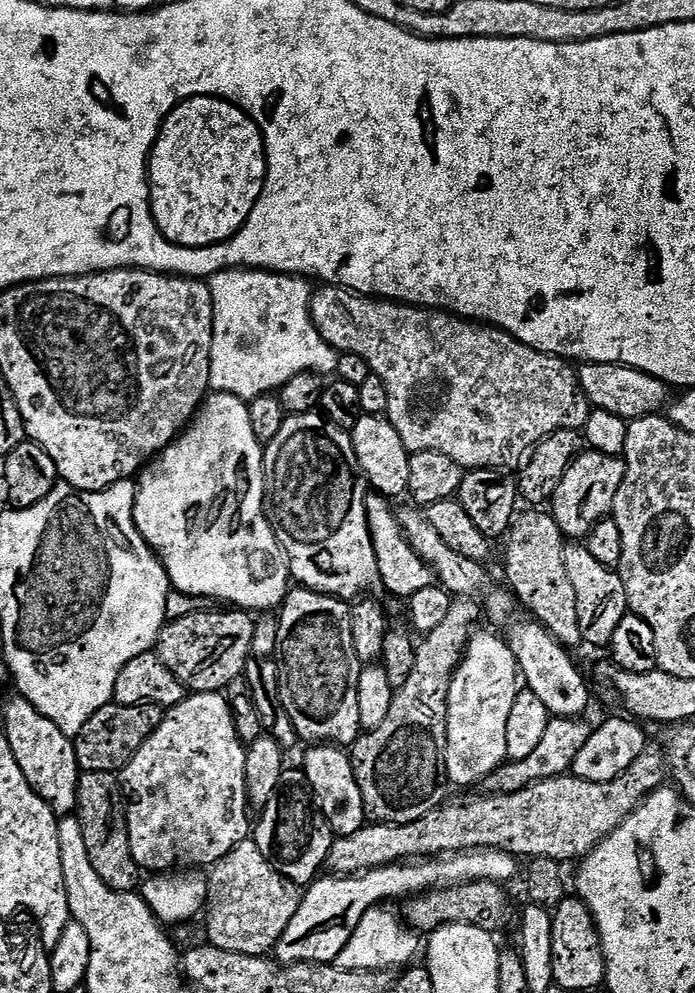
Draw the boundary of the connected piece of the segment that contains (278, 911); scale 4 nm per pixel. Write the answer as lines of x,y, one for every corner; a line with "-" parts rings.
252,864
250,868
252,878
246,884
240,884
238,878
220,878
222,874
215,874
220,884
214,884
214,894
226,894
228,898
206,898
206,914
208,912
208,938
207,943
222,950
236,951
238,954
263,957
275,949
282,938
290,918
294,918
298,903
298,892
280,872
269,864

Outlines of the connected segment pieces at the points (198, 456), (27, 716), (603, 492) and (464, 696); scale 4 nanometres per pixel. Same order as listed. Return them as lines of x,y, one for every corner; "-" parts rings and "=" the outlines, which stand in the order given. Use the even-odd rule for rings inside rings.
212,392
175,441
139,473
132,513
136,529
160,557
175,591
229,600
240,610
276,610
290,591
290,577
282,549
264,515
264,448
248,408
234,394
=
19,694
13,696
13,700
8,700
4,704
4,728
2,728
2,734
8,739
8,745
22,770
22,774
28,779
32,789
50,805
57,817
75,813
76,791
79,788
81,770
76,761
76,745
73,737
62,734
62,730
58,730
58,726
54,726
54,722
50,722
50,718
42,715
23,696
=
593,450
583,451
564,469
550,494
553,525
571,539
579,539
593,519
607,515
615,482
622,478
622,462
=
487,631
475,635
463,660
449,677
444,694
442,766
452,783
473,787
505,762
503,734
518,692
516,682
518,684
517,665
509,643

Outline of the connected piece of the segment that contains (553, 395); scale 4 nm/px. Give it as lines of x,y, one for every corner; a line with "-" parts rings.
320,286
320,289
317,287
312,294
310,313
312,325
316,327
318,334
331,348
335,348
340,354
349,352
349,357
352,358
361,356
368,363
375,376
381,379
388,395
387,419
391,421
394,430
399,434
401,442
409,453
437,452
438,454
446,454
446,458
450,458
464,470
485,466
504,470
515,465
516,461
524,455
525,448
528,448
534,441
542,438
547,432
552,432
555,428
569,427
573,423
572,419
576,416
576,410
578,410
577,393
574,391
565,369
557,361
548,360
545,356
535,356
526,351
525,348
519,348
517,344
512,344
499,335
489,334
487,331
477,330
472,326
465,326
451,318
427,312
410,304
362,296
339,286

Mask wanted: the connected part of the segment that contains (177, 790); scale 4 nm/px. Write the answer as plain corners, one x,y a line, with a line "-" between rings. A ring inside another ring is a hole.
200,692
197,696
185,695
184,701
167,709
164,721
157,723
148,735
147,742
132,755
132,761
122,770
122,788
126,793
126,819
129,836
130,854
140,870
149,873
163,873
169,870
184,870
189,866
211,866
217,860
228,853
231,848
239,844
241,840
247,840
250,836
250,828
240,824
244,816
244,804
240,801
240,795
246,791
244,783
244,757
246,755
245,745
240,745
236,737
236,728
232,725
232,714
228,710
227,700
216,692

